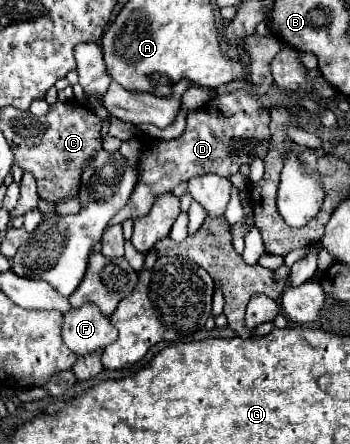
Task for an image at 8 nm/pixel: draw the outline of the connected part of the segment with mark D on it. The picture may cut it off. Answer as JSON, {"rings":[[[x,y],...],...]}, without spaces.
{"rings":[[[244,89],[214,97],[204,109],[186,115],[186,131],[172,141],[154,139],[142,153],[138,161],[138,187],[134,187],[128,205],[112,219],[112,223],[122,223],[122,219],[136,219],[150,211],[156,195],[170,193],[176,185],[188,183],[196,175],[218,173],[222,177],[236,175],[240,165],[250,165],[252,159],[264,159],[270,149],[270,111],[260,103],[260,99]]]}

